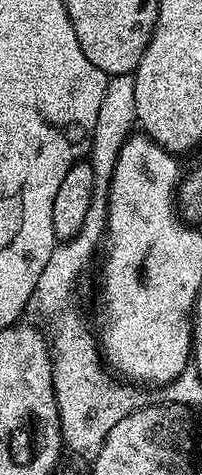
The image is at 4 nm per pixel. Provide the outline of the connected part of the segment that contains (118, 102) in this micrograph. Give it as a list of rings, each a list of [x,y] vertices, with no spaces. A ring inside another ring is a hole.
[[[133,74],[117,75],[108,79],[105,95],[101,100],[100,113],[91,135],[91,147],[87,160],[93,166],[93,198],[89,202],[89,211],[85,214],[85,223],[81,230],[69,239],[56,243],[53,254],[49,254],[49,262],[45,262],[45,270],[41,270],[41,278],[37,278],[37,286],[33,286],[33,294],[27,303],[26,315],[45,333],[51,350],[51,369],[53,370],[53,386],[55,401],[59,406],[65,404],[63,387],[71,384],[71,361],[83,360],[91,362],[96,359],[97,348],[87,337],[87,328],[75,309],[75,287],[79,284],[79,275],[86,268],[95,252],[95,247],[104,243],[107,235],[107,199],[113,178],[113,170],[117,166],[121,146],[132,135],[136,118],[136,82]]]

